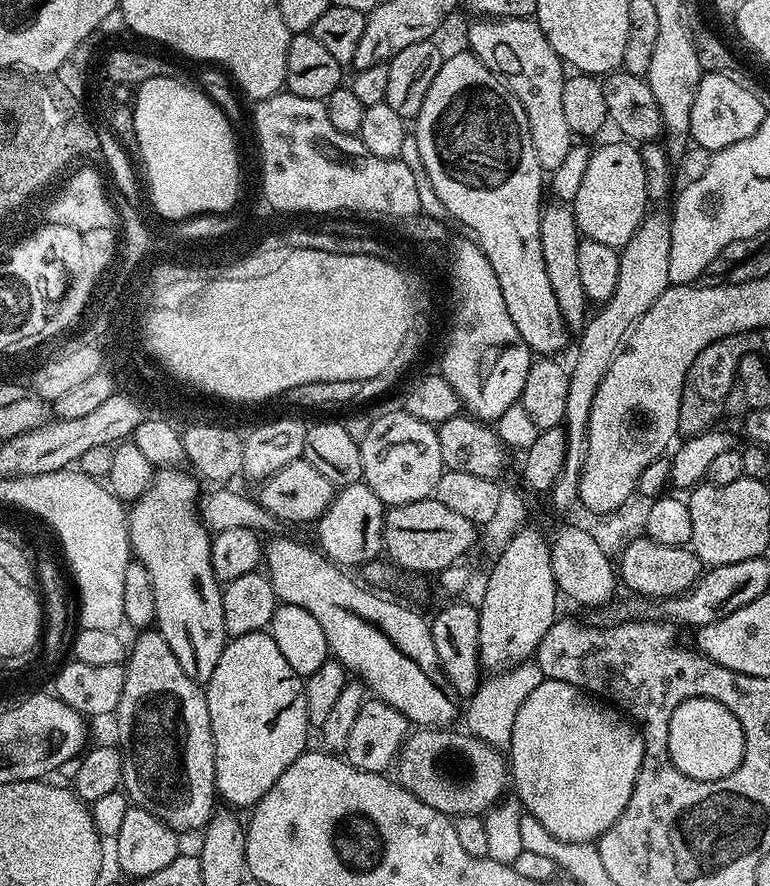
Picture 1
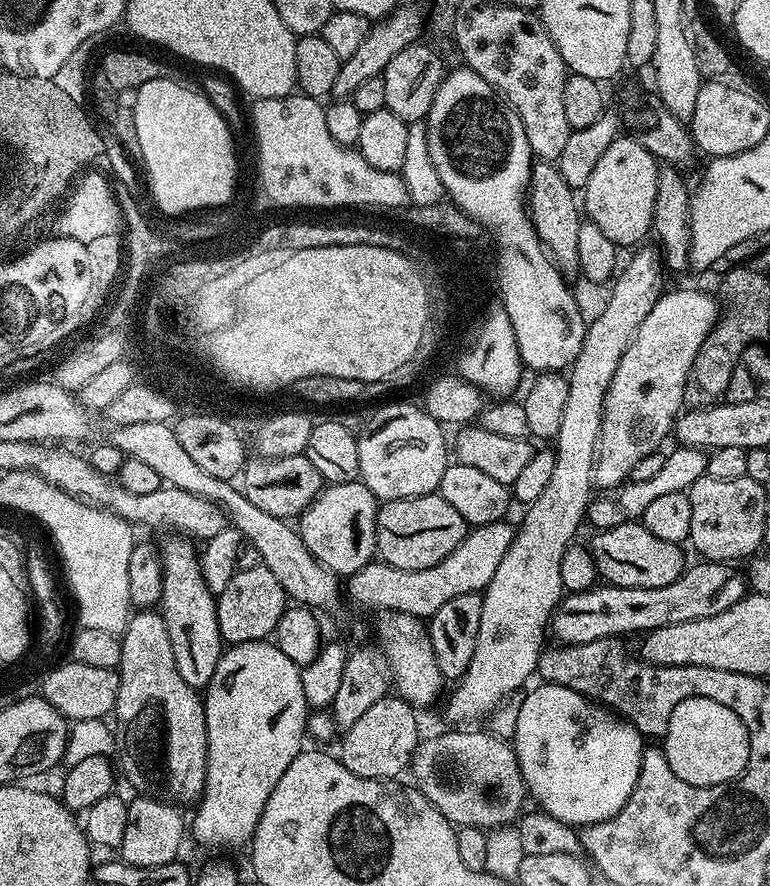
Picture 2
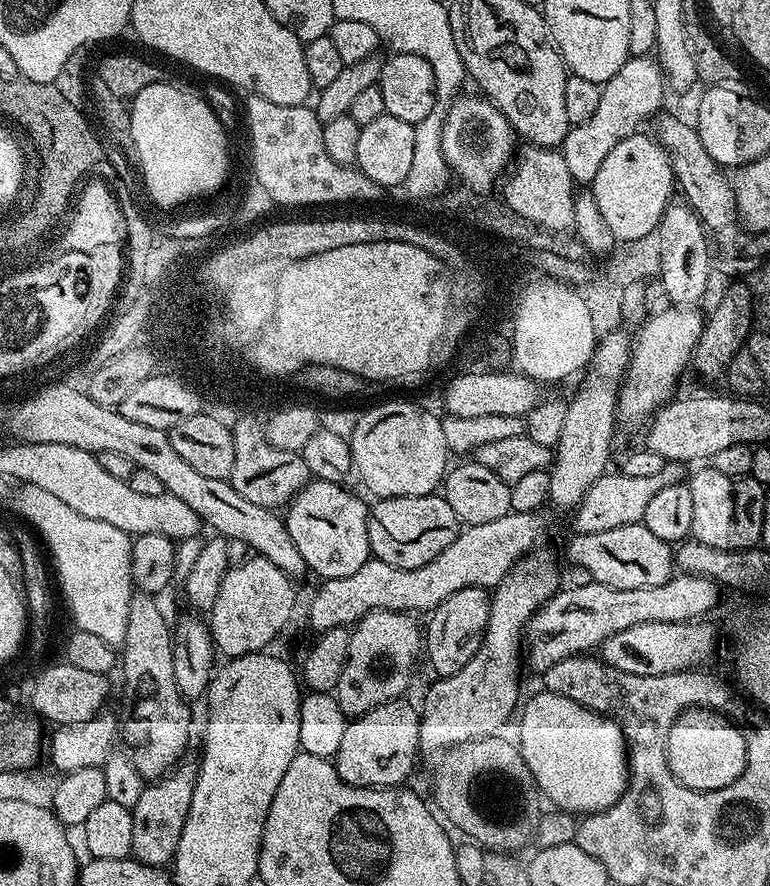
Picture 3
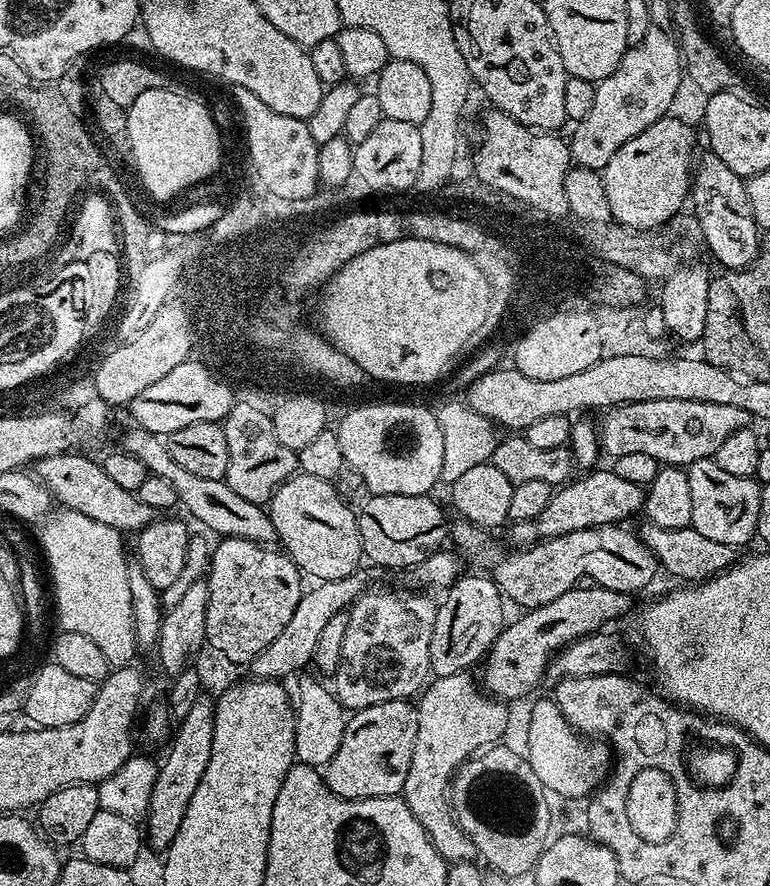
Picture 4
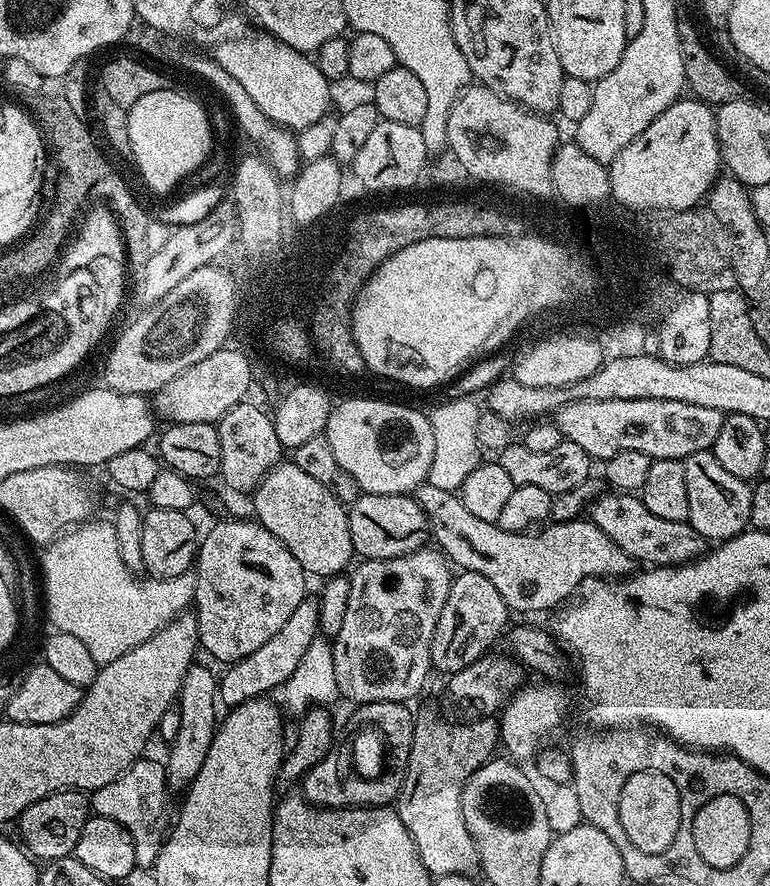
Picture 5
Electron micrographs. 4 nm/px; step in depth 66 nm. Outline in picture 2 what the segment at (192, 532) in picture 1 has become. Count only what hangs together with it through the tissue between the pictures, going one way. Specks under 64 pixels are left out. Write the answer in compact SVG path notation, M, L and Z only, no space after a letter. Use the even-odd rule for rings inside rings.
M168 538L158 555L164 570L158 608L166 622L166 634L170 634L170 646L174 646L174 662L178 662L178 674L190 687L203 690L214 678L222 651L216 596L206 586L206 578L202 578L198 548L191 539Z

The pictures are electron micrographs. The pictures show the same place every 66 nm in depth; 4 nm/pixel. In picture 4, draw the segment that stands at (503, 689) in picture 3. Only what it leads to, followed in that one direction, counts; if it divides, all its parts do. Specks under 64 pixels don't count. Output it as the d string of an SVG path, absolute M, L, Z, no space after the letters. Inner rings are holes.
M468 672L438 676L419 693L418 738L414 738L414 758L410 758L410 774L406 774L402 793L414 818L422 822L434 850L438 850L446 862L472 860L477 855L476 848L457 826L450 811L452 778L481 750L499 745L508 728L509 705L489 696L470 677Z

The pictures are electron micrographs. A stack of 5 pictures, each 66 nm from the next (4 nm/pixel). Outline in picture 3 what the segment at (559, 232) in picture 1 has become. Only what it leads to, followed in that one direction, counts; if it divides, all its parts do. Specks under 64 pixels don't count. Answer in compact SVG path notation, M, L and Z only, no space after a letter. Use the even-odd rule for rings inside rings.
M535 146L521 147L503 180L502 200L511 210L530 219L532 223L543 225L546 230L568 234L575 229L574 202L577 195L572 192L574 181L566 167L563 151Z

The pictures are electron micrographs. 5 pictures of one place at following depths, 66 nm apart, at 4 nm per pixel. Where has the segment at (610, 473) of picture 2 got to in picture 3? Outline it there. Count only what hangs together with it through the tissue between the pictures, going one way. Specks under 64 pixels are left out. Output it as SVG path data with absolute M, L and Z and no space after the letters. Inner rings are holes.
M668 306L665 312L656 312L640 328L640 337L634 340L628 357L628 371L619 385L616 410L621 421L640 424L651 421L659 408L677 395L676 383L688 368L692 352L703 332L705 317L692 306Z

